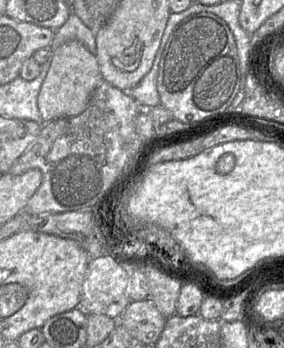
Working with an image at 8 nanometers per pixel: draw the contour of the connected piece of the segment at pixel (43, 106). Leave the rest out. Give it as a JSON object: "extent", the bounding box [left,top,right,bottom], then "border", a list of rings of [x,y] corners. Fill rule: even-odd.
{"extent":[38,40,102,123],"border":[[[70,40],[59,46],[52,54],[49,70],[38,94],[38,109],[43,123],[83,112],[102,80],[96,55],[85,45],[77,40]]]}

